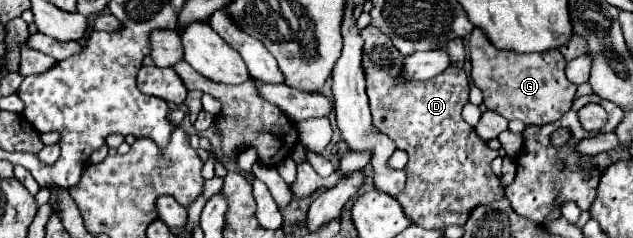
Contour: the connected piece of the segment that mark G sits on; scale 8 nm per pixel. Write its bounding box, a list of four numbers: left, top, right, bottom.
[468,28,578,126]

